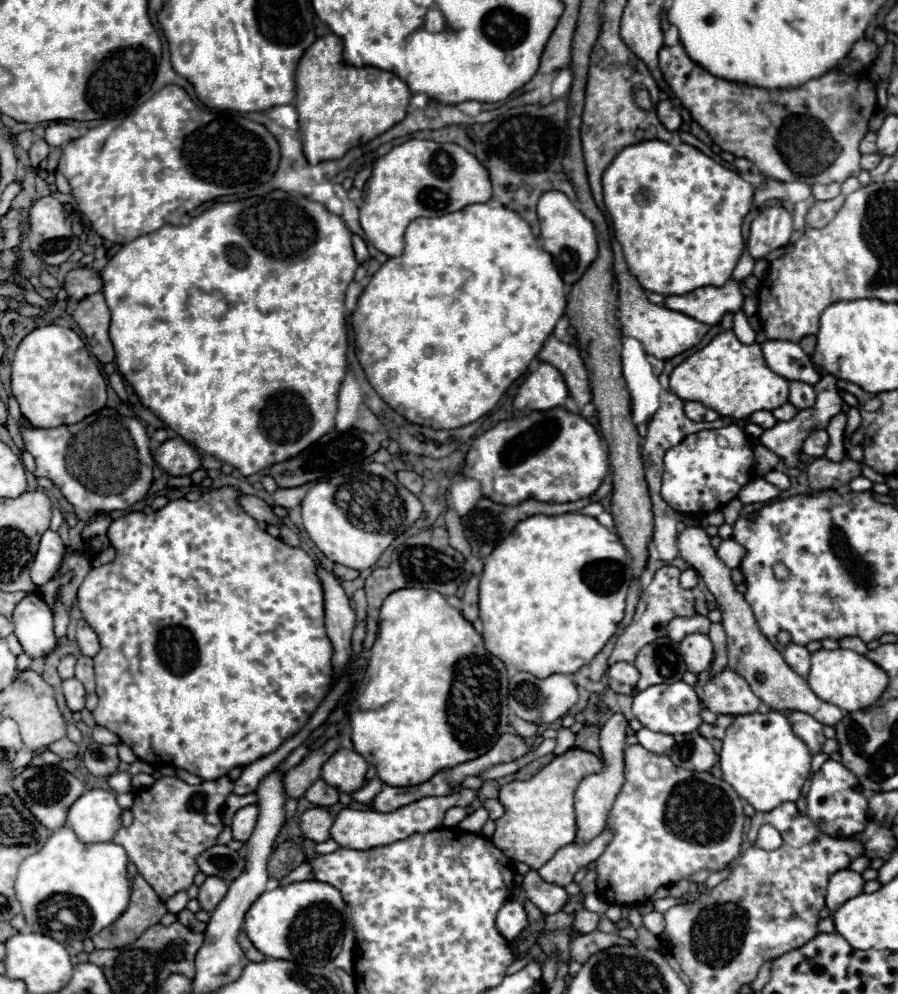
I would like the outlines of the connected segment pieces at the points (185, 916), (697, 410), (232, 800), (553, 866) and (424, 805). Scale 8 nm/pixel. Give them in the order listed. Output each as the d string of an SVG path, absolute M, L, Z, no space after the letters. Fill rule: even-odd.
M181 910L181 912L177 914L177 918L179 918L179 922L181 922L183 926L187 926L187 928L193 930L193 932L203 932L203 930L207 928L207 924L205 924L205 922L199 922L199 920L195 918L195 914L191 914L189 910Z
M685 402L685 414L693 422L713 422L719 418L719 414L715 410L703 406L701 402Z
M255 792L250 793L245 796L237 796L235 794L231 794L223 807L222 812L222 822L225 826L230 826L232 820L234 818L235 813L242 807L257 803L257 795Z
M605 828L603 834L599 834L595 840L587 844L575 844L575 842L567 844L565 848L559 848L555 856L545 866L541 866L537 872L545 882L567 886L569 882L573 882L573 876L581 866L591 864L605 852L611 838L613 838L613 830Z
M463 788L461 792L455 792L453 796L441 796L441 798L421 798L413 804L407 804L405 808L399 808L397 812L373 812L373 810L353 810L345 808L335 818L335 824L331 826L331 838L343 846L343 848L355 848L355 850L371 850L377 846L387 846L397 840L405 840L413 834L425 834L431 830L437 830L443 826L445 812L453 806L469 806L473 798L477 796L477 790Z

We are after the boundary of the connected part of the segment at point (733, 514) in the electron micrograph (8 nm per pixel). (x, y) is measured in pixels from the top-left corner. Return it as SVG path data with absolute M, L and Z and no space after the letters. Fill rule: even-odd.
M731 500L729 504L725 504L725 506L723 506L725 522L727 522L729 526L733 526L733 524L735 524L735 520L741 516L741 508L743 508L743 504L741 504L739 500Z

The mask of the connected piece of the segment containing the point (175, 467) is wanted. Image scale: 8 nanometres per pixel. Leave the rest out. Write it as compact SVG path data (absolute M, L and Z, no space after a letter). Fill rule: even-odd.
M183 438L165 440L153 452L153 458L169 476L189 476L201 466L197 450Z

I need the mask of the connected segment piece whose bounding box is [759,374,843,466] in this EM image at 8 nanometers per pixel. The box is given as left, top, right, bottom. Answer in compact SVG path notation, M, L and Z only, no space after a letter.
M823 374L823 378L815 384L815 390L821 390L817 392L817 402L813 408L807 408L807 410L799 410L797 416L789 422L777 422L777 426L765 430L759 438L771 452L775 452L779 458L785 460L787 466L795 466L799 462L799 452L801 452L801 446L799 442L805 440L805 436L809 436L809 432L813 432L815 428L825 428L829 424L829 420L841 412L841 406L843 406L843 400L839 396L839 390L837 390L837 378L833 374Z

